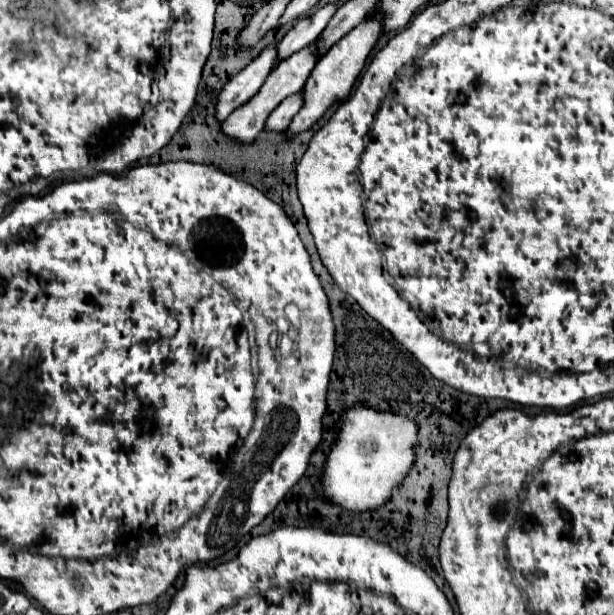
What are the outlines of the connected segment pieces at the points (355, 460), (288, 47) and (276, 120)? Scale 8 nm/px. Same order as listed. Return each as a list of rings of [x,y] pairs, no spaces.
[[[350,409],[342,421],[342,433],[328,455],[322,493],[332,503],[350,511],[370,511],[390,499],[392,487],[414,461],[416,425],[396,413],[378,413],[374,409]]]
[[[328,3],[328,5],[320,7],[320,9],[316,9],[312,15],[306,15],[300,21],[296,21],[296,25],[284,35],[284,39],[278,45],[280,59],[290,57],[292,53],[300,51],[308,43],[316,41],[320,31],[324,31],[324,27],[328,25],[328,21],[332,19],[332,15],[336,11],[338,11],[338,5],[336,3]]]
[[[302,91],[290,95],[288,99],[284,99],[284,101],[272,111],[266,127],[268,127],[270,131],[284,131],[284,129],[290,125],[290,121],[294,119],[294,115],[300,111],[302,103],[304,103]]]

